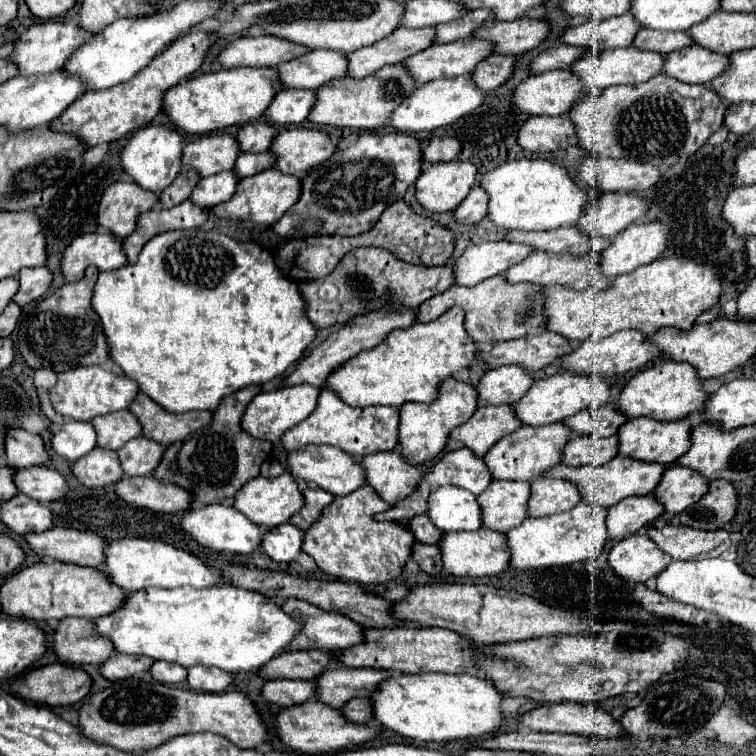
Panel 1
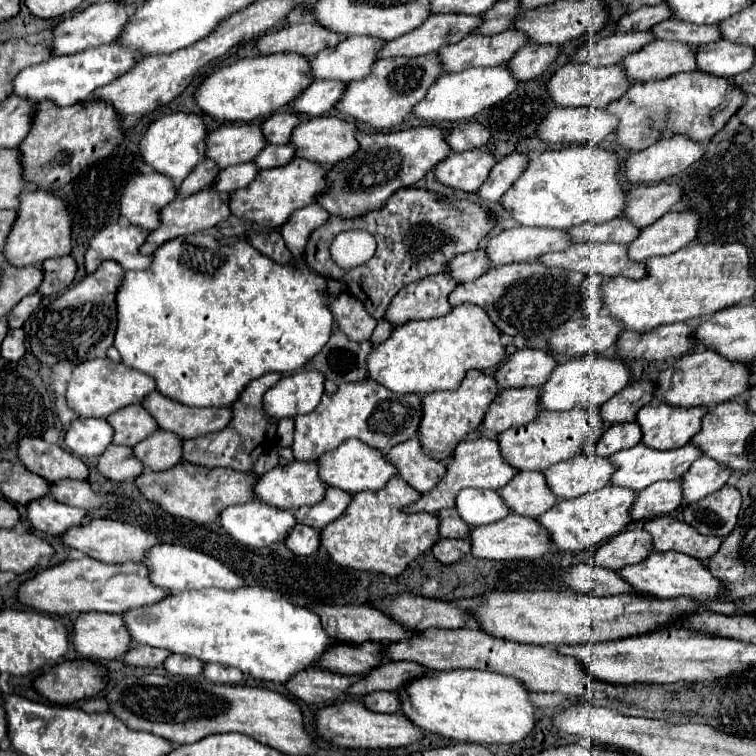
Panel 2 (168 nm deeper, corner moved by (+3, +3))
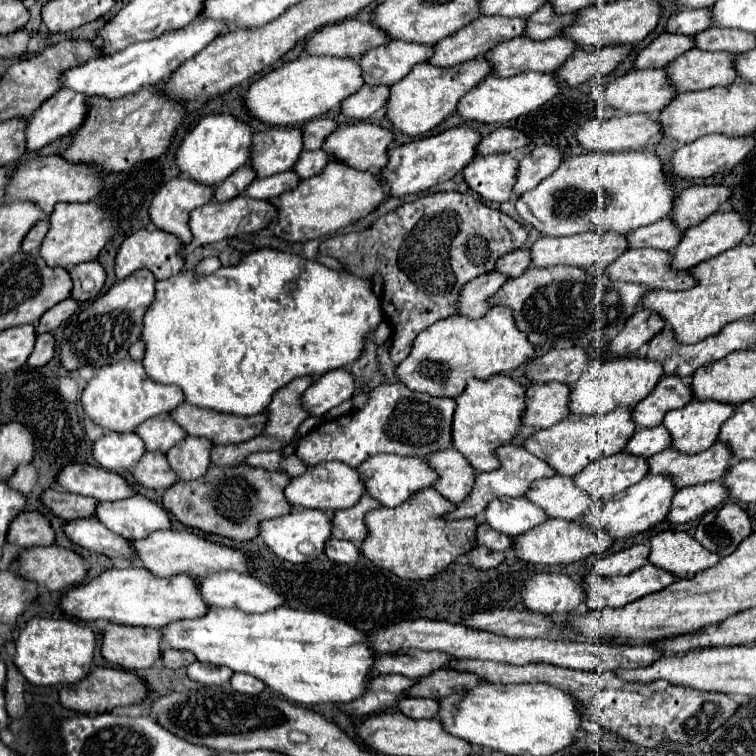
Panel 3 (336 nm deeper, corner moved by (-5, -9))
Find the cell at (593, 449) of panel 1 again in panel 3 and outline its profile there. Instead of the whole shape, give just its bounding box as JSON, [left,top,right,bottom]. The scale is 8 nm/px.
[626,426,672,456]

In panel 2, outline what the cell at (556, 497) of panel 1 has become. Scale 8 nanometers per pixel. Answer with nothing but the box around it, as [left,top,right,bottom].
[544,454,612,502]

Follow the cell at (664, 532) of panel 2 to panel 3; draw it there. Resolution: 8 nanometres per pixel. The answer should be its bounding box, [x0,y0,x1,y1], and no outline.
[648,530,718,580]

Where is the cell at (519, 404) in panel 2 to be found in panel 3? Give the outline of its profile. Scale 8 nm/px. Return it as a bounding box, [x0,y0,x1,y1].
[522,382,570,430]

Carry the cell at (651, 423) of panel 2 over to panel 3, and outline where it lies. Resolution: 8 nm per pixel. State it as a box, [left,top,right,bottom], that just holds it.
[664,400,734,454]

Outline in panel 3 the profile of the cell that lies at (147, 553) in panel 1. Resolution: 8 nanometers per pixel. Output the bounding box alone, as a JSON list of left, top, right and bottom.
[198,572,286,614]

